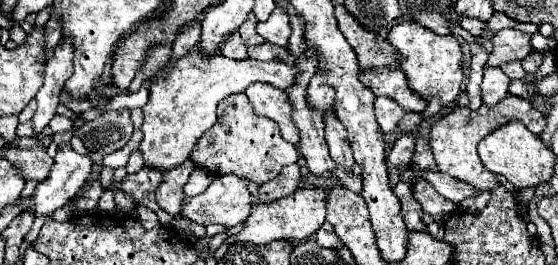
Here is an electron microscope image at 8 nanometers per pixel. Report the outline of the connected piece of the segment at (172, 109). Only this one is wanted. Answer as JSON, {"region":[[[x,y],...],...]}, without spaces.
{"region":[[[191,47],[187,55],[183,55],[181,59],[175,61],[173,69],[161,77],[161,79],[155,79],[149,87],[149,101],[147,105],[143,107],[143,113],[145,113],[145,121],[143,121],[143,141],[141,141],[141,153],[145,157],[145,165],[149,167],[155,167],[159,171],[167,171],[167,169],[173,169],[177,167],[179,163],[187,161],[189,159],[189,153],[193,149],[193,145],[197,143],[197,139],[215,125],[215,119],[217,119],[217,103],[221,99],[225,99],[227,95],[233,95],[233,93],[243,93],[249,85],[253,83],[269,83],[273,87],[279,87],[279,89],[287,89],[293,81],[295,81],[295,67],[293,65],[287,65],[287,63],[275,63],[275,61],[255,61],[255,59],[227,59],[223,55],[203,55],[199,51],[199,47]]]}

